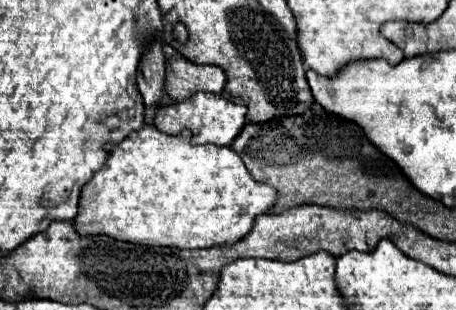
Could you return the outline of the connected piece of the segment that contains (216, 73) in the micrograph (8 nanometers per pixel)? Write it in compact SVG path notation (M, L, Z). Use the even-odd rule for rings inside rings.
M179 55L167 61L165 91L173 101L191 99L199 91L221 93L225 85L227 85L227 75L221 67L197 65Z

